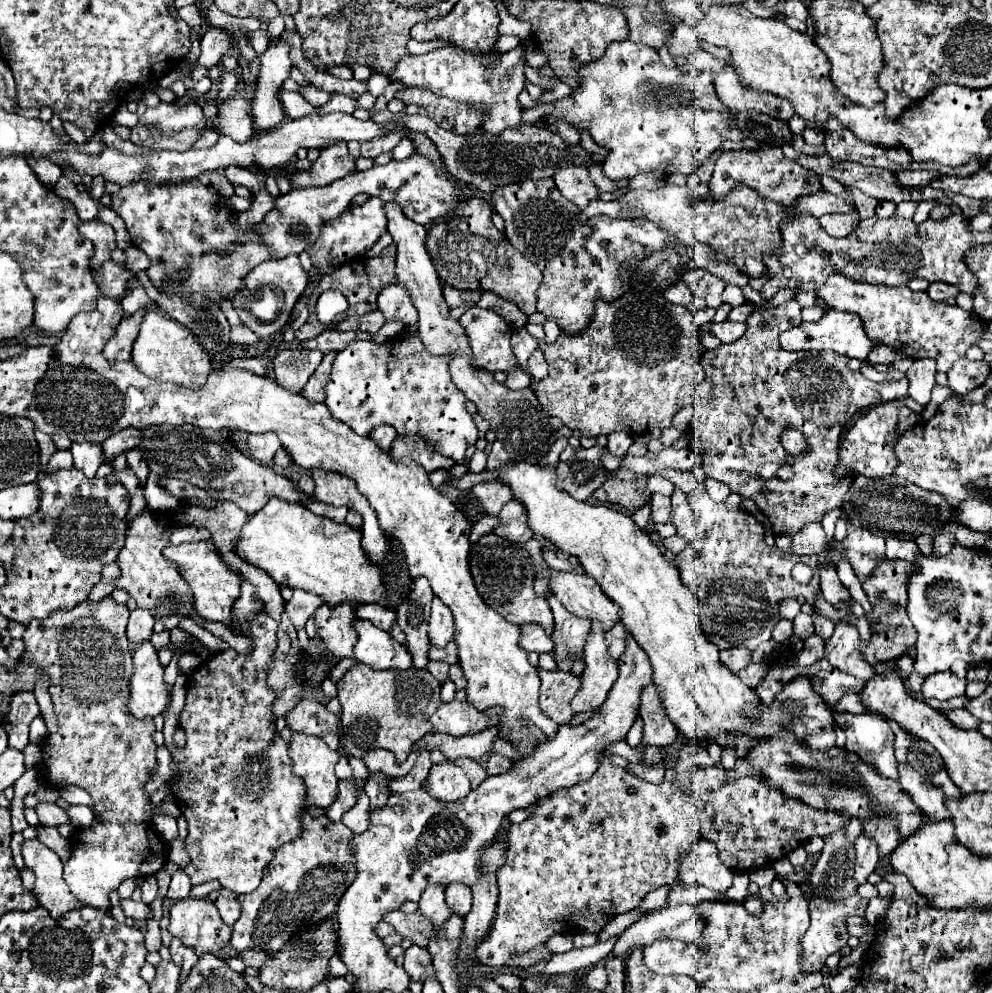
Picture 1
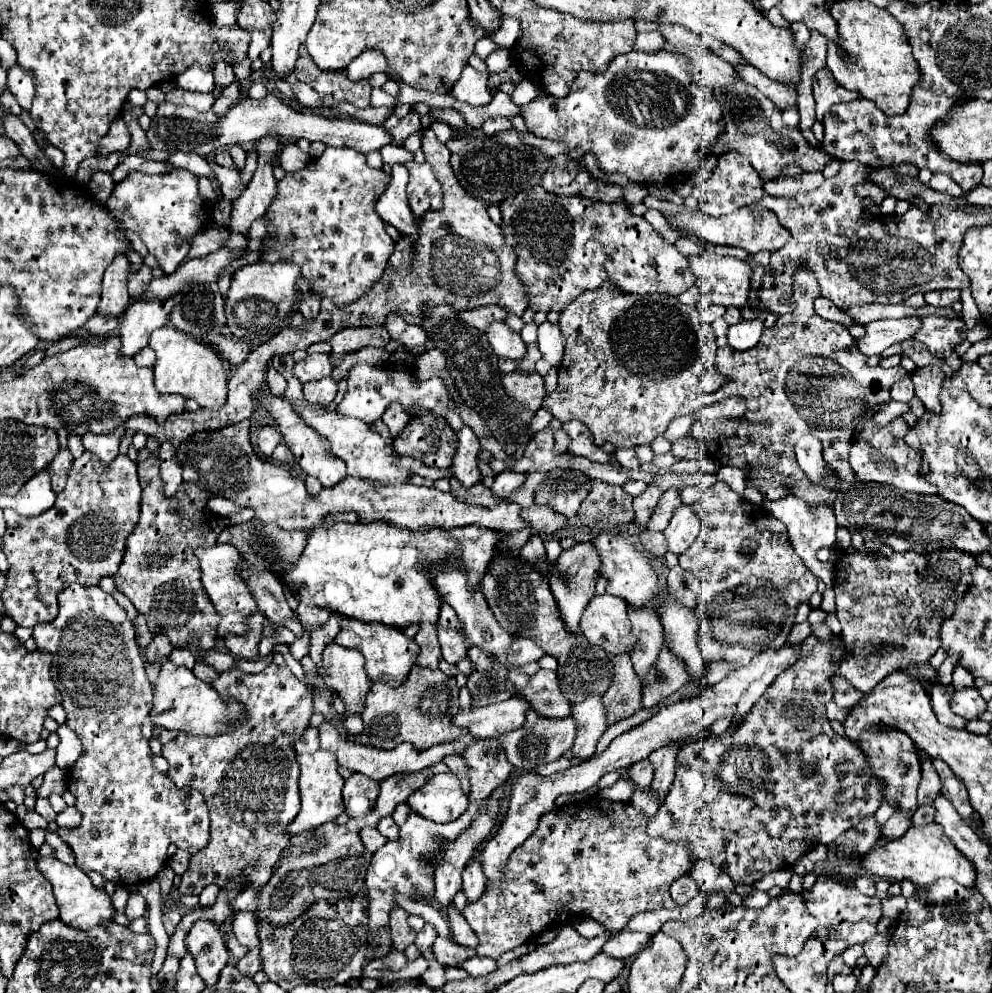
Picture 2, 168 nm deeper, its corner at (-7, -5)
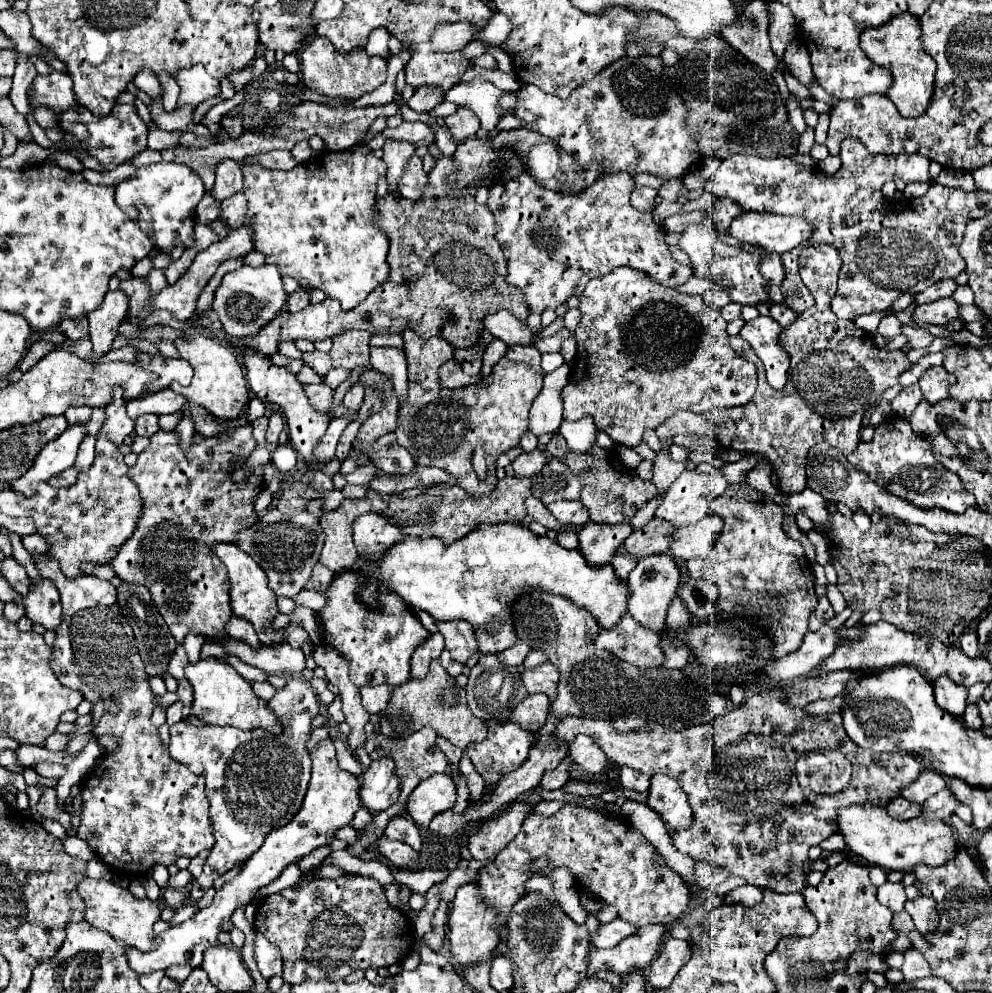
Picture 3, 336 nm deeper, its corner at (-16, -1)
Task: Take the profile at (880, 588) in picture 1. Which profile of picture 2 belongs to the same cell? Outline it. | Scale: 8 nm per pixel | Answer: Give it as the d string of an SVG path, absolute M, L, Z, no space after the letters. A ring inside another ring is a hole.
M849 548L841 562L835 564L835 594L837 594L837 618L841 622L841 638L845 642L847 654L855 654L857 662L847 662L841 668L841 676L849 678L849 682L861 690L865 696L891 672L907 672L919 680L923 676L915 670L915 662L927 662L941 646L939 642L939 626L943 616L949 616L955 606L955 598L961 596L971 582L969 568L975 566L975 558L961 550L941 550L931 556L921 556L913 552L893 554L889 558L873 558L869 550L853 550Z

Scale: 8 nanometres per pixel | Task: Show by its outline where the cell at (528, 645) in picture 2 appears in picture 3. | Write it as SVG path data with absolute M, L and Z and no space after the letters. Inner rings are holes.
M516 642L516 646L504 650L498 654L498 660L508 664L508 666L520 666L526 658L526 654L530 652L530 646L526 642Z

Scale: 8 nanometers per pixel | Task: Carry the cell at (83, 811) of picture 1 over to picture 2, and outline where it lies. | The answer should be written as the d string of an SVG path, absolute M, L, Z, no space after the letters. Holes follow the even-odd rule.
M65 808L59 816L57 816L57 824L63 828L77 828L81 824L81 812L77 808Z

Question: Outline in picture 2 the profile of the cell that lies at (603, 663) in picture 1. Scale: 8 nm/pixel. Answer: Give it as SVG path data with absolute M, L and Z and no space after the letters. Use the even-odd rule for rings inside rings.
M587 696L583 702L573 704L573 718L577 722L577 738L571 750L579 758L589 758L607 730L607 708L603 696Z

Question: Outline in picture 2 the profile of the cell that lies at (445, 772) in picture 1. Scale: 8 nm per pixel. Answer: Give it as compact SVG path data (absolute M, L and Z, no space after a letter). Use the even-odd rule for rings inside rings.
M435 774L425 786L421 786L407 800L409 808L433 822L457 820L467 810L467 794L461 790L461 782L455 774Z

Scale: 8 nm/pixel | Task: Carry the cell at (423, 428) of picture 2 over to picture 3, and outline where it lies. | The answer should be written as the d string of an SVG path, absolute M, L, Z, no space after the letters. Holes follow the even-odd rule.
M404 330L404 354L408 360L408 402L400 406L398 410L398 426L396 426L396 436L398 444L406 448L412 456L412 460L418 466L434 466L450 472L456 478L456 484L466 490L470 496L488 496L496 488L496 460L502 452L508 448L514 448L520 444L522 434L528 430L528 410L534 402L534 398L542 390L542 376L526 368L524 364L514 364L508 358L502 358L496 366L494 372L480 380L478 384L464 386L464 388L454 388L446 390L444 386L438 384L438 370L442 364L448 360L454 360L454 348L444 342L444 338L420 338L412 330ZM480 446L486 454L486 464L488 464L488 476L480 480L472 468L472 454Z

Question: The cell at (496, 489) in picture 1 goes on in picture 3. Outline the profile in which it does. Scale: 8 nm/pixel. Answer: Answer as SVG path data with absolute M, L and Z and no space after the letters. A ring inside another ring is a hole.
M536 448L532 452L522 452L512 462L516 476L532 476L532 474L540 472L544 468L544 464L546 464L546 456L544 456L544 452L540 448Z

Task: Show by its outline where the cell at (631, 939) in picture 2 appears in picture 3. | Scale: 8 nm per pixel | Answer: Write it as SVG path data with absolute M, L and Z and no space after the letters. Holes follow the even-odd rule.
M616 918L608 924L600 924L598 932L596 932L596 938L592 938L592 946L598 948L598 950L606 950L606 948L614 948L618 942L622 942L626 936L634 934L638 928Z

